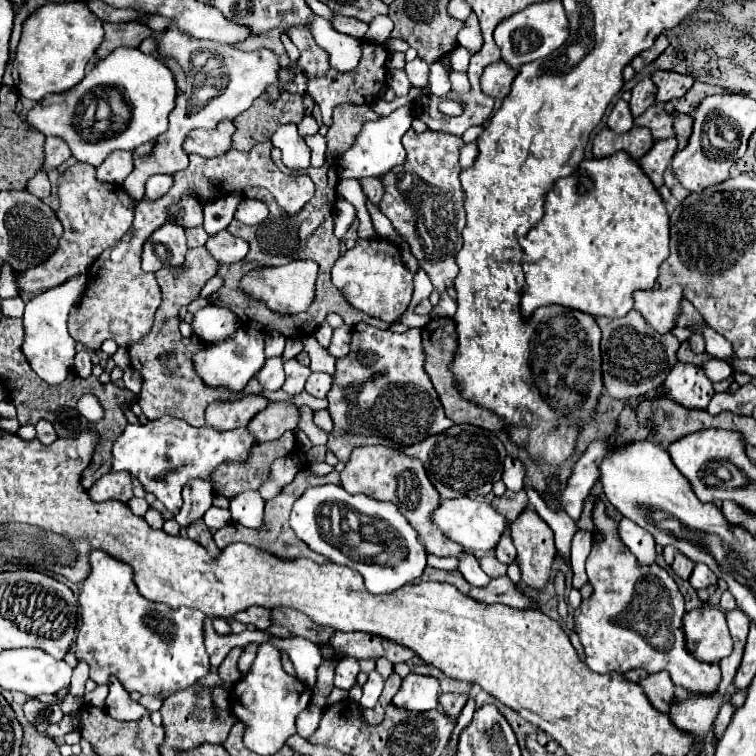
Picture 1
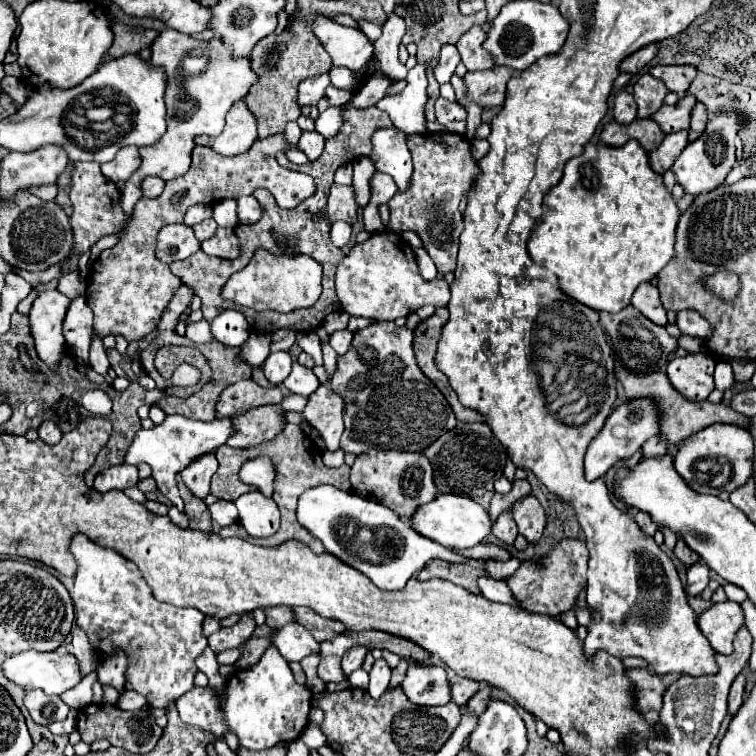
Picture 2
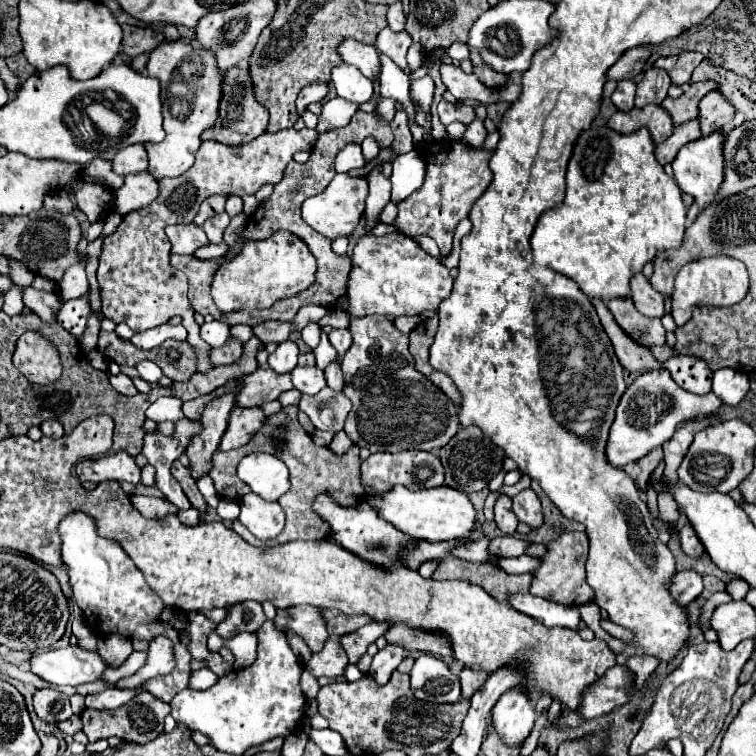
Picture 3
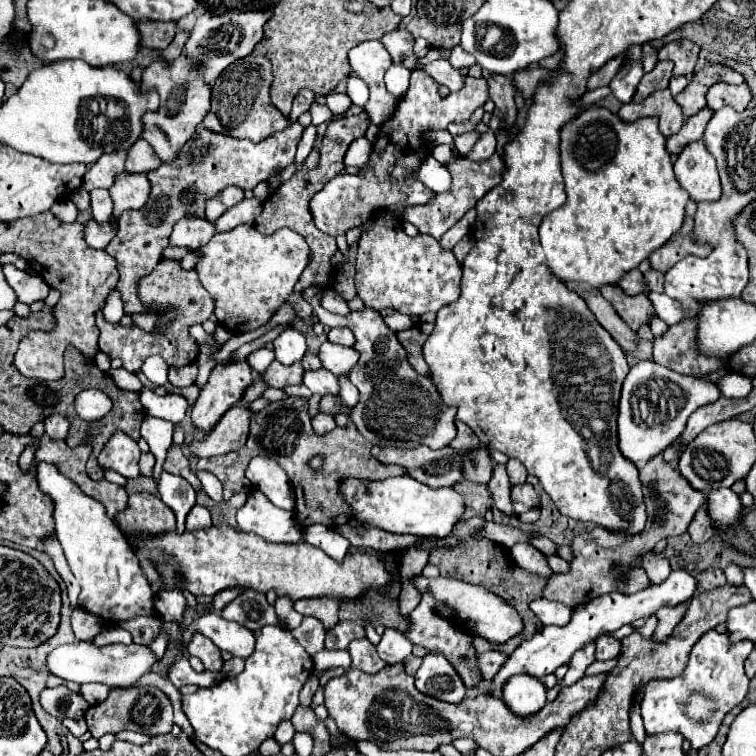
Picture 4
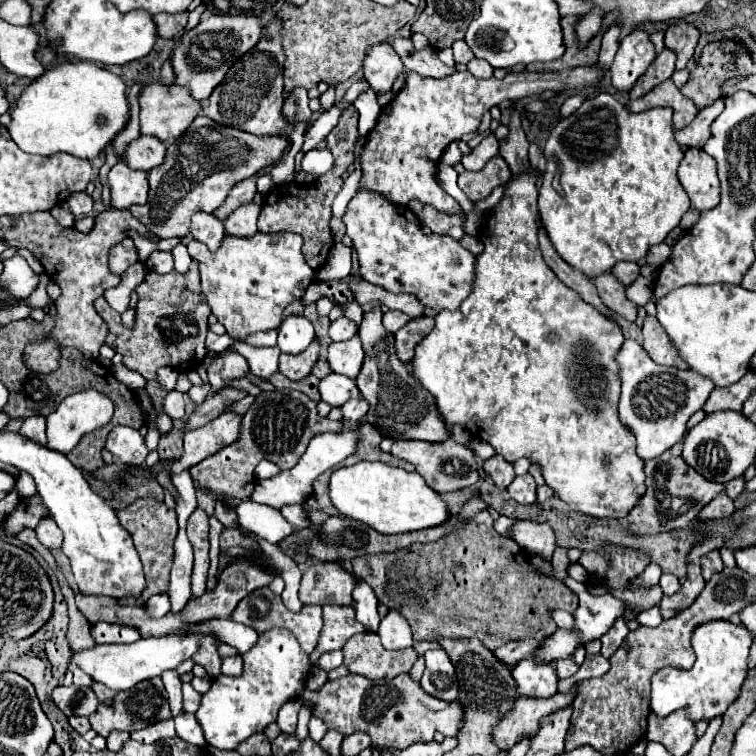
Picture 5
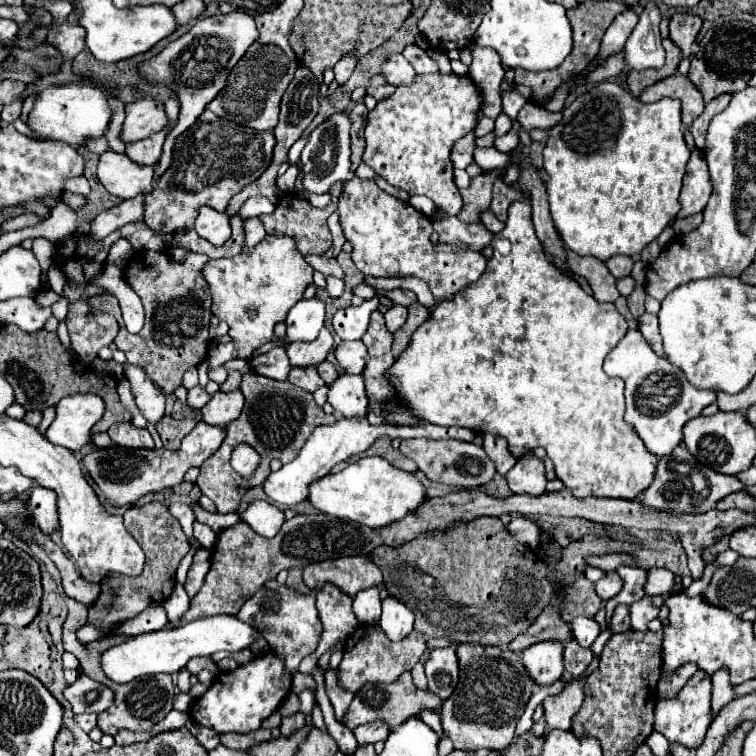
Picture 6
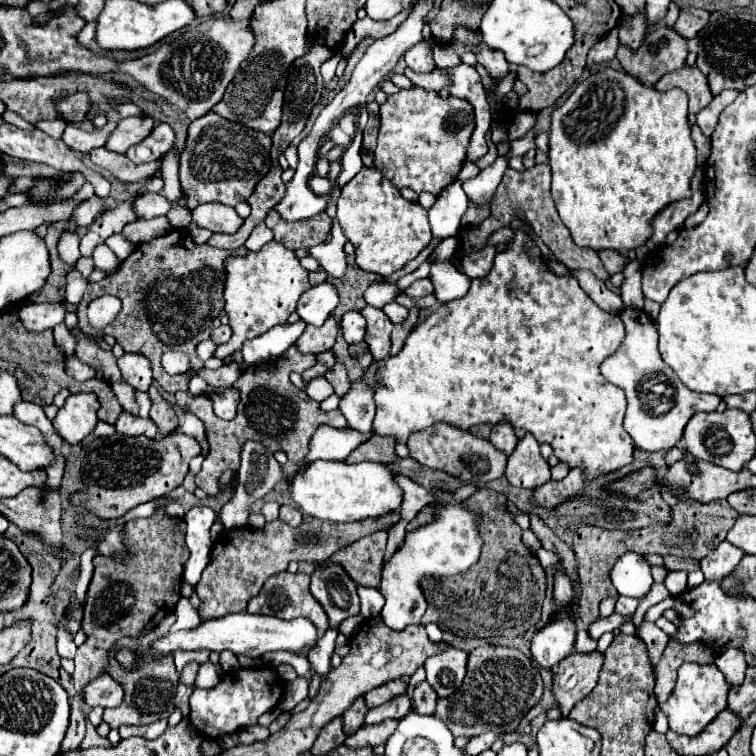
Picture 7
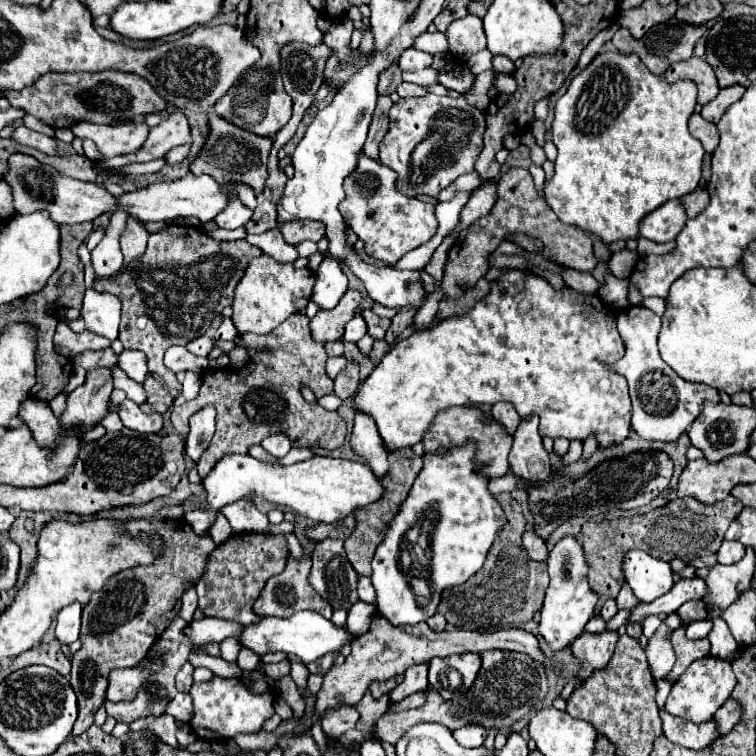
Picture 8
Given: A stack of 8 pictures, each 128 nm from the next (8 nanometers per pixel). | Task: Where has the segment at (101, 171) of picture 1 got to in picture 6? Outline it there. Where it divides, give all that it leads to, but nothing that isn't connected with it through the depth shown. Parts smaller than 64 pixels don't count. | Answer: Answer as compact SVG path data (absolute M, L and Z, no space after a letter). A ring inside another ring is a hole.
M164 130L164 132L156 132L156 134L152 134L152 136L144 138L144 140L126 144L126 146L128 146L128 148L126 148L128 158L134 160L136 164L142 164L142 166L154 166L154 164L158 164L166 134L168 134L168 132Z

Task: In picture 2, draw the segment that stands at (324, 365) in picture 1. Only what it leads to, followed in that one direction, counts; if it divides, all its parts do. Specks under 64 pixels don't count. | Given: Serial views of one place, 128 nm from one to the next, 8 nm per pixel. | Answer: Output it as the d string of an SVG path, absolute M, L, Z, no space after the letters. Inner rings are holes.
M310 330L310 332L298 332L298 334L296 334L296 342L298 342L298 346L300 346L306 354L312 356L312 360L314 360L316 366L322 366L320 338L318 338L318 334L316 334L314 330Z

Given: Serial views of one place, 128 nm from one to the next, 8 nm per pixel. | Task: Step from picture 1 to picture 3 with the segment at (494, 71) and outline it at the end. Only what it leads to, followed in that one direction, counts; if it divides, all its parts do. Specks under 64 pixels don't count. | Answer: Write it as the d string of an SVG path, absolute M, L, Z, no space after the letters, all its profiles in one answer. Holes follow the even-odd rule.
M442 64L442 82L454 94L456 100L478 100L482 104L496 104L496 102L516 102L520 94L520 86L514 84L510 78L500 88L484 86L476 74L466 74L462 68L454 68L452 64Z

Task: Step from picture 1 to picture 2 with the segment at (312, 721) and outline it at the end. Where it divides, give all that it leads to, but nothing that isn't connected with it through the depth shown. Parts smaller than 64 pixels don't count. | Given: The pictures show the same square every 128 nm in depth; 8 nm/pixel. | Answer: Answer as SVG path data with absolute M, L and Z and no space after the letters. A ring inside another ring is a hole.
M312 722L304 728L304 732L300 734L300 740L302 740L308 748L320 748L320 746L326 744L326 736L324 736L322 730L320 730L316 724L312 724Z

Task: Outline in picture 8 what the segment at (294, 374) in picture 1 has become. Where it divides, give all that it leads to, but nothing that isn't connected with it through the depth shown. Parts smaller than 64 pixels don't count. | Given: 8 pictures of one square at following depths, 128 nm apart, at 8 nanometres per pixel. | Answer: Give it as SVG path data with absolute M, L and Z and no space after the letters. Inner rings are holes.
M356 412L352 430L352 448L358 456L366 458L366 464L378 478L388 474L388 452L380 440L374 418L366 412Z

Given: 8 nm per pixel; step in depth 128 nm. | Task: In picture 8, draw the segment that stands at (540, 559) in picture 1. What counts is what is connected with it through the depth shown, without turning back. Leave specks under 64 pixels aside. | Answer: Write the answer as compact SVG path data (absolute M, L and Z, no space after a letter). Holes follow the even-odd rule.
M522 420L520 428L514 434L514 446L510 452L510 470L522 480L536 482L546 480L552 474L552 464L548 452L542 446L538 434L538 420Z

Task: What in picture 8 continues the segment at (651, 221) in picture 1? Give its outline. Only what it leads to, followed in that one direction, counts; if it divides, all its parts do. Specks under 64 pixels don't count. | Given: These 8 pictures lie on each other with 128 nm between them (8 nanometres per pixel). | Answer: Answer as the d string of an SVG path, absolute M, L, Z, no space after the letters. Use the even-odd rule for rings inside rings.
M608 52L608 54L598 54L592 64L580 72L576 78L572 78L566 94L556 102L554 106L554 120L552 120L552 142L558 148L558 156L554 162L554 176L552 180L546 184L546 202L550 204L550 208L554 210L554 214L570 226L578 226L584 232L594 234L598 240L602 240L604 244L612 244L616 240L630 240L630 238L638 238L638 224L640 220L650 214L652 210L660 208L664 202L672 200L672 198L680 198L690 194L700 180L700 168L702 168L702 156L704 156L704 148L702 144L688 132L688 118L692 116L696 106L696 86L690 80L682 80L676 84L668 84L666 80L654 76L652 72L648 72L648 68L644 68L644 64L640 64L638 56L620 56L620 52Z

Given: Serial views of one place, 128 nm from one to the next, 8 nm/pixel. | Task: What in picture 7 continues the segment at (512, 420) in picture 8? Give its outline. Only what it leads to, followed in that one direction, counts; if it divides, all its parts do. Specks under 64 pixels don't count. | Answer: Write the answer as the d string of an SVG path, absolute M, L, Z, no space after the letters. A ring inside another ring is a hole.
M500 424L500 428L492 428L488 442L500 452L504 452L506 456L510 456L518 444L518 438L512 432L512 428L508 428L508 424Z

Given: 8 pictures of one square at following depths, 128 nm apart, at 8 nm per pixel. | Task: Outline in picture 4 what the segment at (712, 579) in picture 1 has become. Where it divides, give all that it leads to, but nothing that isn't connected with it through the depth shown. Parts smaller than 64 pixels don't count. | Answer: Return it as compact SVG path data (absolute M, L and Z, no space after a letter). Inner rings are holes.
M674 570L666 582L658 584L658 586L648 586L636 594L620 594L620 592L612 592L608 596L596 598L588 604L582 604L574 610L572 620L568 626L564 628L556 628L556 626L544 626L540 632L536 632L536 636L522 640L520 646L508 656L508 660L504 662L504 666L498 670L498 674L492 678L490 688L486 690L490 696L494 696L506 682L508 678L516 676L516 674L528 674L534 676L538 680L542 680L544 676L552 674L558 666L566 664L570 660L570 656L582 648L588 642L594 642L600 634L610 632L610 630L618 630L624 624L632 624L638 618L648 618L652 614L656 614L662 606L678 606L682 602L688 602L694 592L696 592L698 584L694 586L694 576L686 570Z

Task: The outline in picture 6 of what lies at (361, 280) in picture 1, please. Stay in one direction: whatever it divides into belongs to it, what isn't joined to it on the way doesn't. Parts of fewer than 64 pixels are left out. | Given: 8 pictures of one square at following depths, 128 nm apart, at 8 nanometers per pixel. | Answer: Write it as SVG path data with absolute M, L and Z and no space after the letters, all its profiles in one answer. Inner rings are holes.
M352 178L338 204L340 224L346 240L352 242L352 260L356 268L374 278L406 278L416 276L430 286L432 296L440 300L452 300L460 290L476 282L484 268L486 258L478 251L460 248L456 244L432 244L432 222L410 204L386 194L374 180Z

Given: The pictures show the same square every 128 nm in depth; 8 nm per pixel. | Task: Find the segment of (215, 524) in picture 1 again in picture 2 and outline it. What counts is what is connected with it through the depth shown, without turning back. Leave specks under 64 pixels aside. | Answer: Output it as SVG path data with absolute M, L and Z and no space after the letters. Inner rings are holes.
M218 500L218 502L214 502L214 504L210 506L210 516L212 516L212 520L214 520L216 524L228 526L228 524L234 524L234 522L236 522L238 512L236 512L234 502L222 502L222 500Z

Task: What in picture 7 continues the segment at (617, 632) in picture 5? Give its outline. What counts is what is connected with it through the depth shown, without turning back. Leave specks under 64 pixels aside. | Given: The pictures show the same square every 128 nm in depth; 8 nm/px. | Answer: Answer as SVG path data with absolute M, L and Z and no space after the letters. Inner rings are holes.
M620 596L616 602L616 614L620 616L632 616L638 608L638 600L628 600L628 596Z

